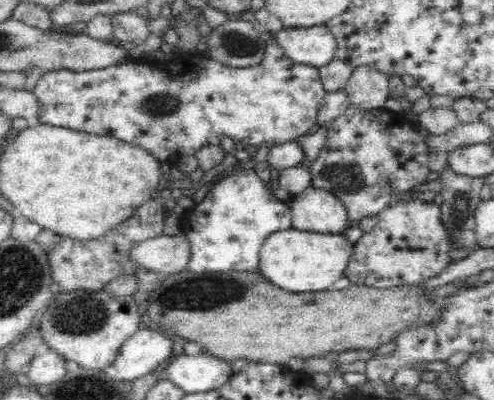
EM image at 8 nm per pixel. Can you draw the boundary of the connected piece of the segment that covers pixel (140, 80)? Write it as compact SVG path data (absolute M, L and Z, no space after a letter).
M271 34L265 36L265 55L263 55L263 59L261 59L259 63L255 63L255 65L249 67L234 68L207 58L204 53L198 52L193 54L190 52L180 52L173 55L169 60L157 62L151 59L127 60L121 61L121 63L117 63L117 65L109 65L109 67L103 67L103 69L89 71L53 70L42 74L40 80L36 83L33 94L35 94L35 98L37 98L37 101L41 104L41 111L37 113L39 123L55 127L65 127L73 131L89 132L99 136L113 137L125 142L125 144L141 146L143 150L149 152L151 156L155 156L155 158L162 163L165 162L166 159L169 159L169 157L173 157L173 155L180 158L184 155L194 155L198 149L209 144L208 139L212 136L218 137L219 139L229 137L235 143L240 142L244 145L245 149L249 151L295 140L299 136L310 133L313 126L317 125L317 105L319 105L319 101L325 97L326 93L325 90L323 90L321 78L319 78L318 68L291 61L281 47L279 47L274 34Z

